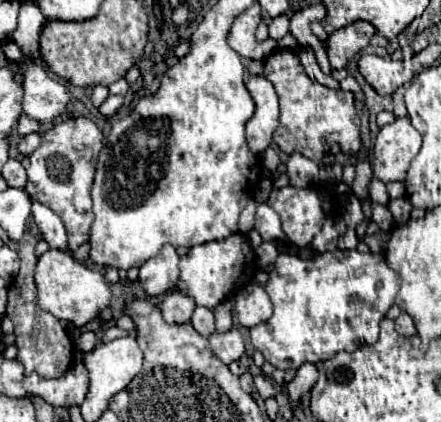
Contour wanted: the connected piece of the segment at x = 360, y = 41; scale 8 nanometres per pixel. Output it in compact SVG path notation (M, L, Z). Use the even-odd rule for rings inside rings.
M363 20L353 22L341 30L335 30L335 34L331 34L325 42L331 68L337 70L347 68L351 58L369 46L373 34L375 34L375 26Z

